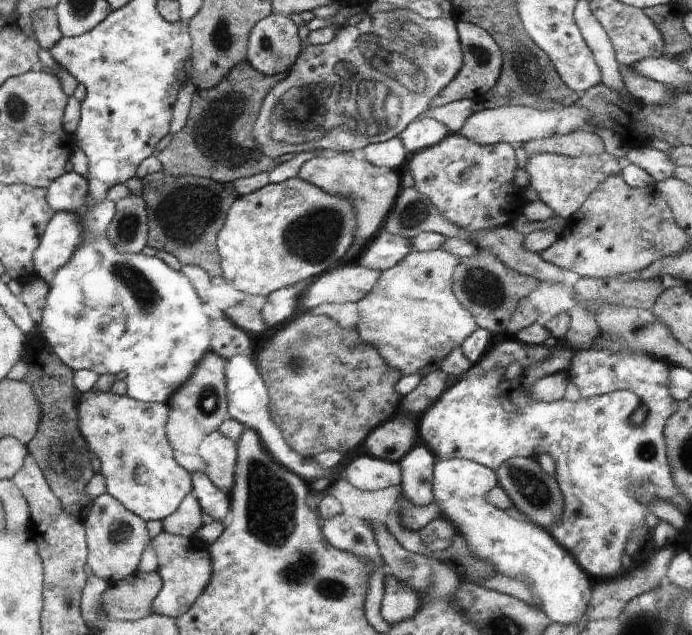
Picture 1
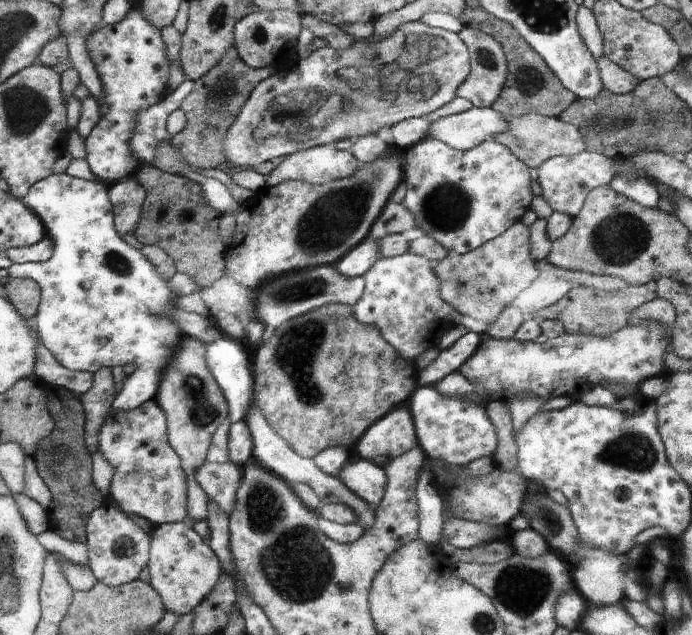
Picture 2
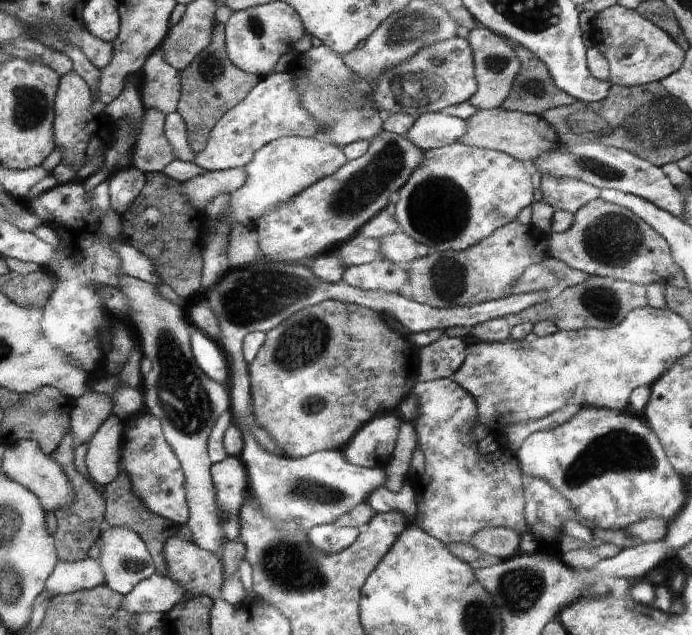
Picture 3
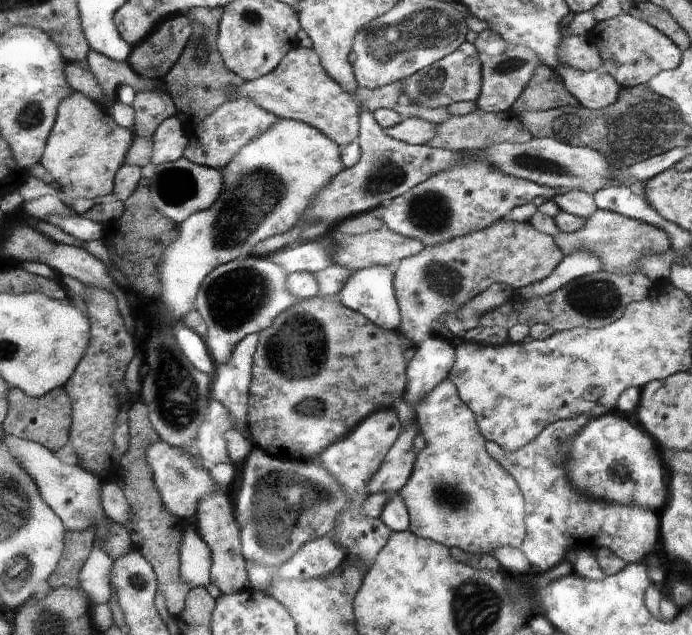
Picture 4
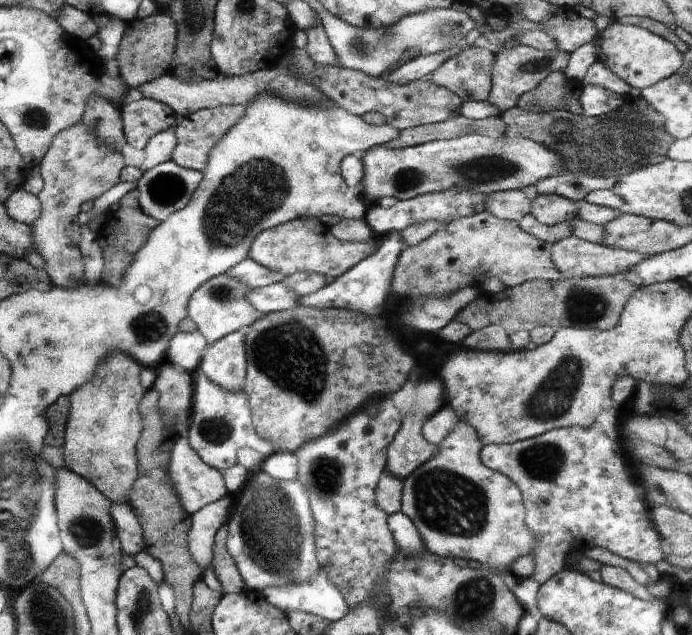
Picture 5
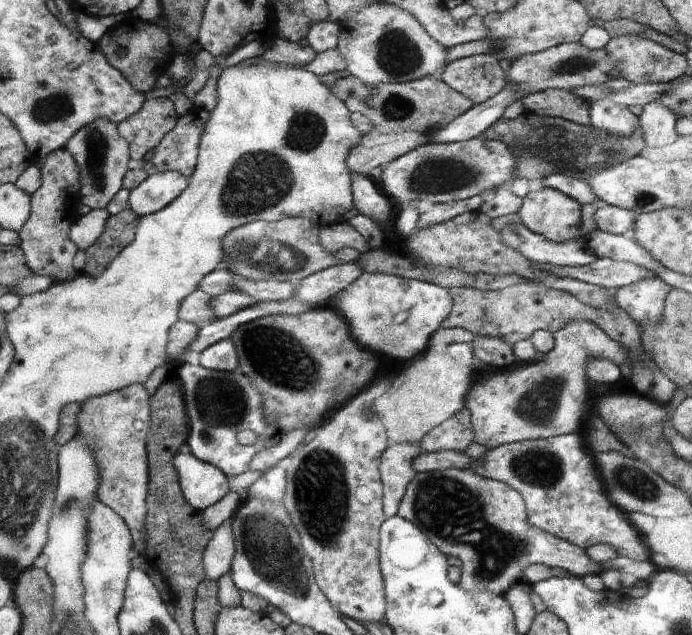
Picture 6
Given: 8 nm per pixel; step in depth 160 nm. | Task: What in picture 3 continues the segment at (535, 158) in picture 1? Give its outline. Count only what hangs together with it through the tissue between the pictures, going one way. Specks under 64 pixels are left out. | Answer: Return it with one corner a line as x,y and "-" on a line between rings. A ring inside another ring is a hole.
544,175
539,187
543,194
544,202
548,203
555,211
566,211
574,214
587,202
599,197
601,190
587,182
571,178
558,178

